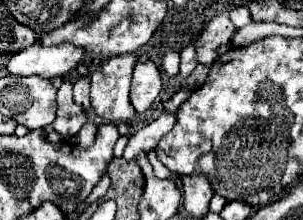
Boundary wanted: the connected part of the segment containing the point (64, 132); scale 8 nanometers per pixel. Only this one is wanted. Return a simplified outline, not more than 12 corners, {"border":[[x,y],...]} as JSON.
{"border":[[62,81],[58,113],[52,123],[62,137],[76,135],[86,123],[84,109],[74,105],[72,87]]}

